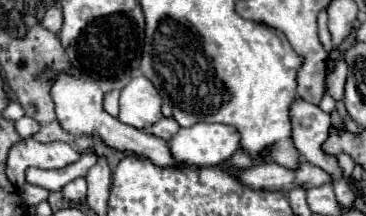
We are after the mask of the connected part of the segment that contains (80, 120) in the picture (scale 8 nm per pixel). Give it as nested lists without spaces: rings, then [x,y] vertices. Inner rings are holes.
[[[60,73],[52,83],[52,99],[56,103],[56,115],[68,133],[72,133],[72,135],[98,135],[108,147],[116,147],[120,151],[132,151],[140,157],[150,159],[152,163],[156,163],[160,167],[182,165],[182,163],[176,163],[176,159],[172,159],[172,155],[168,155],[168,143],[164,139],[148,135],[140,129],[130,127],[130,125],[124,125],[116,117],[108,115],[102,109],[104,93],[96,81],[84,79],[84,77],[74,77],[68,73]]]

